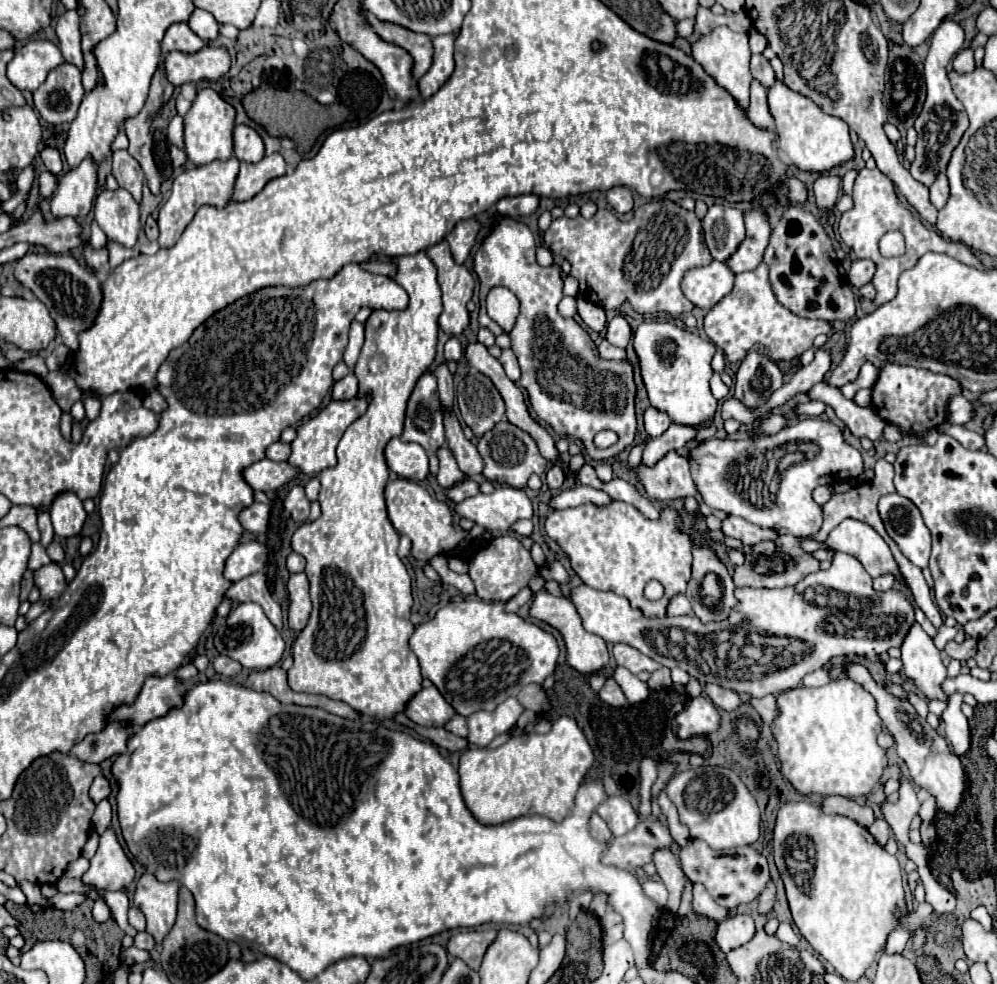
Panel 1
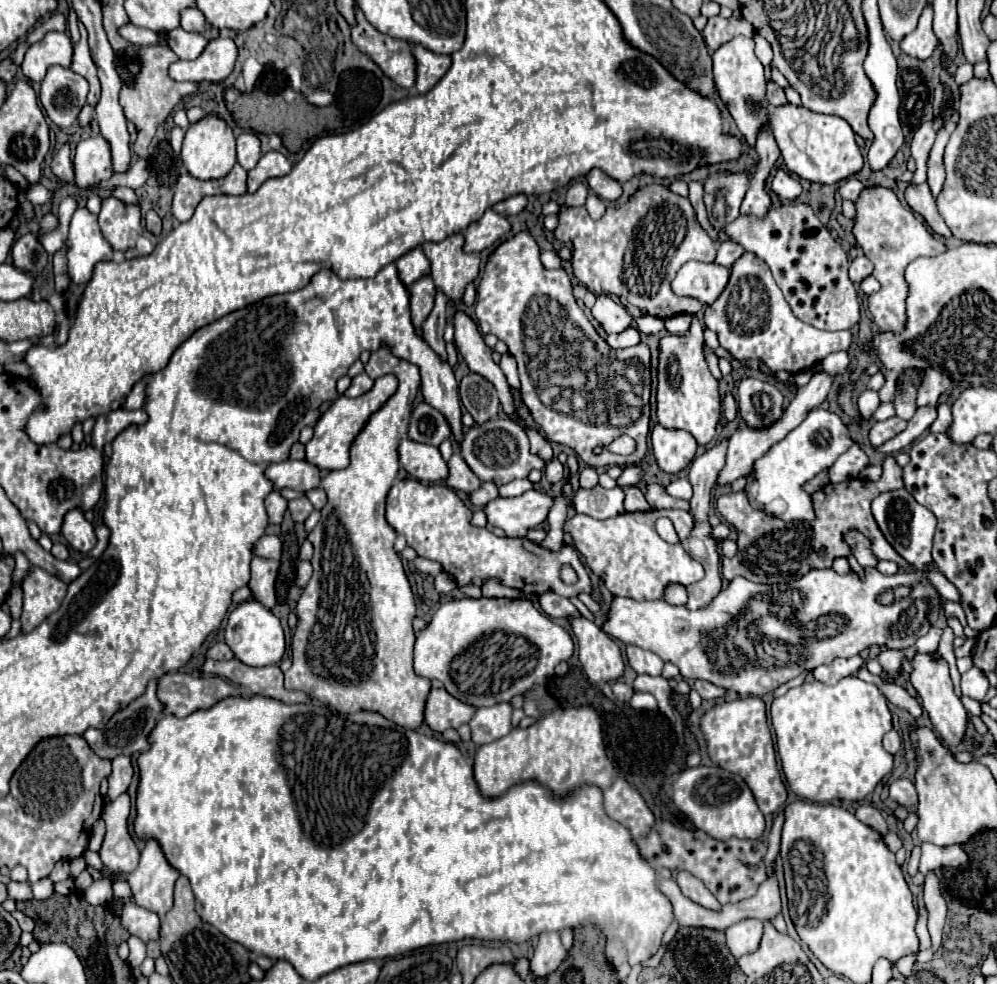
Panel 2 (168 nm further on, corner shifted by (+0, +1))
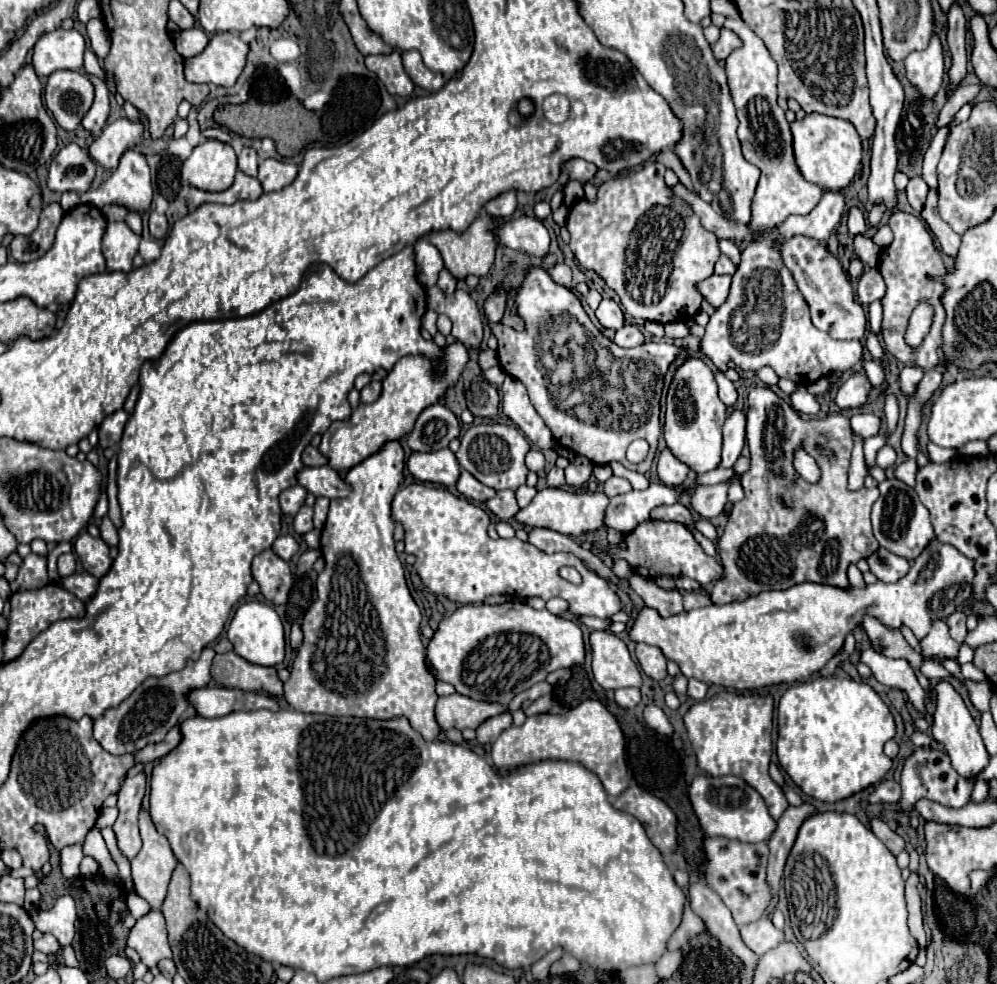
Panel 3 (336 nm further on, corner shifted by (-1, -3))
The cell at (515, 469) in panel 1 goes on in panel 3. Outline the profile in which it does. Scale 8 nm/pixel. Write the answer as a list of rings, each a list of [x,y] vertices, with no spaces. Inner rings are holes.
[[[474,424],[462,434],[456,460],[482,484],[494,490],[506,490],[506,488],[516,490],[526,482],[528,476],[528,468],[524,464],[528,452],[530,444],[516,428],[504,424]]]

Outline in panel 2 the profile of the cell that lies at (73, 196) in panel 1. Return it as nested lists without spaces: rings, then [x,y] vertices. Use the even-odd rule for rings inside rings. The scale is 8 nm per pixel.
[[[101,134],[81,140],[77,144],[77,154],[73,164],[75,164],[77,188],[87,188],[101,180],[109,180],[113,174],[109,142],[105,142]]]

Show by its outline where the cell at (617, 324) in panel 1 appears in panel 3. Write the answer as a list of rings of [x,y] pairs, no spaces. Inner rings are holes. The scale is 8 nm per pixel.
[[[604,298],[600,302],[600,306],[596,308],[596,318],[604,328],[610,328],[610,330],[620,330],[624,326],[622,310],[612,298]]]

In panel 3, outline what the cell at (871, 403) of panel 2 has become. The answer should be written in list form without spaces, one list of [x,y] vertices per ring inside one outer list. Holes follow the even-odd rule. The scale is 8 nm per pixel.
[[[864,360],[864,370],[872,386],[880,386],[884,382],[884,366],[878,360]]]

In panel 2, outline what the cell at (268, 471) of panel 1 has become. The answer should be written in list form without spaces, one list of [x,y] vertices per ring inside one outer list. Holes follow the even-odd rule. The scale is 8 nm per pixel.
[[[287,460],[271,464],[265,476],[275,484],[275,488],[293,488],[299,492],[309,492],[321,486],[321,470],[305,460]]]

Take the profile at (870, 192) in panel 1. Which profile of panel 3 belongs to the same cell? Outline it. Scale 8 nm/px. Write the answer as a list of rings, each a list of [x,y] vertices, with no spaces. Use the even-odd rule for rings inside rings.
[[[896,210],[896,212],[890,214],[888,224],[892,228],[892,232],[894,232],[894,240],[892,240],[890,246],[886,246],[880,252],[880,258],[878,258],[878,270],[880,270],[880,274],[882,274],[884,282],[886,282],[886,294],[880,300],[882,308],[884,308],[882,338],[884,338],[886,350],[894,358],[898,358],[902,364],[920,366],[920,368],[928,370],[928,368],[934,368],[938,364],[938,360],[940,360],[938,342],[940,342],[940,332],[942,332],[944,310],[942,310],[942,304],[938,302],[938,298],[942,296],[942,286],[938,286],[938,282],[930,282],[926,278],[934,276],[934,274],[944,274],[946,268],[942,264],[942,258],[940,258],[938,250],[934,246],[934,240],[930,236],[926,224],[920,218],[916,218],[912,214],[906,214],[902,210]],[[920,302],[926,302],[926,304],[932,306],[934,318],[932,318],[930,332],[924,336],[922,344],[920,346],[910,346],[904,336],[906,336],[910,314]]]

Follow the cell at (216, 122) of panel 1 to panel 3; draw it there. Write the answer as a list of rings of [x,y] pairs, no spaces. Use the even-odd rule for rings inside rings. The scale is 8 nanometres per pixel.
[[[206,140],[192,150],[180,172],[190,186],[218,192],[232,186],[236,170],[236,152],[232,146],[218,140]]]

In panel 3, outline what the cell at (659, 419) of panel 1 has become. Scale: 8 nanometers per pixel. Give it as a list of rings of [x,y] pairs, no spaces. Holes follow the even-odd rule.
[[[664,448],[658,456],[658,476],[666,486],[682,486],[688,476],[688,466],[680,462],[668,448]]]

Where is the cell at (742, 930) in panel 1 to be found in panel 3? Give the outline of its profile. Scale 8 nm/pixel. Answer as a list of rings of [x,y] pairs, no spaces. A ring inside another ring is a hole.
[[[760,918],[756,922],[744,924],[740,928],[740,936],[742,936],[744,944],[758,956],[762,956],[766,950],[772,950],[774,946],[778,946],[784,938],[782,930],[774,928],[770,918]]]

